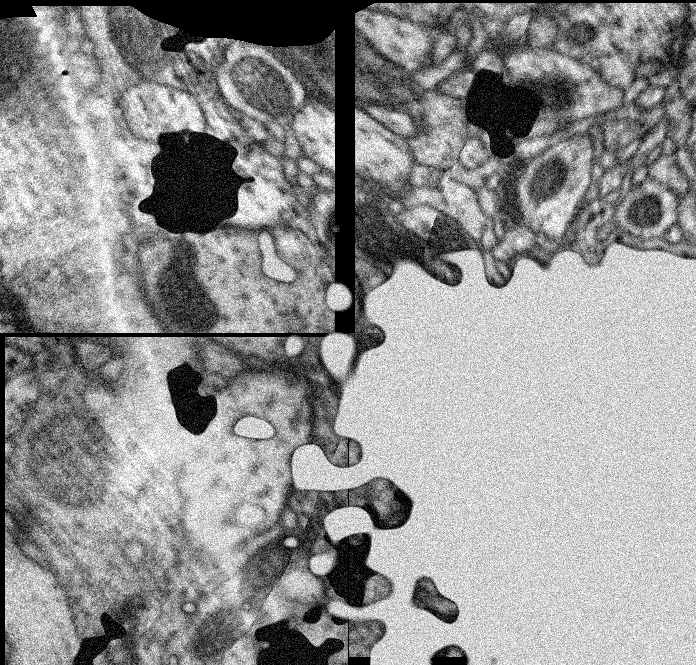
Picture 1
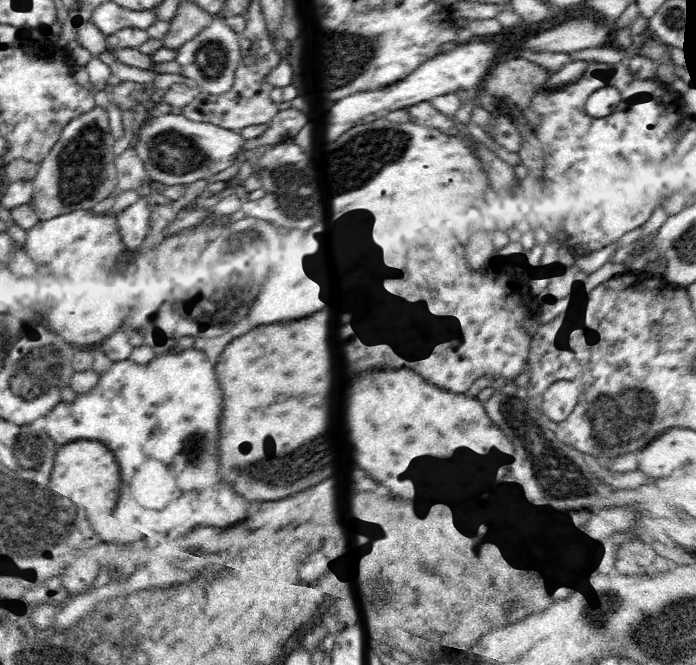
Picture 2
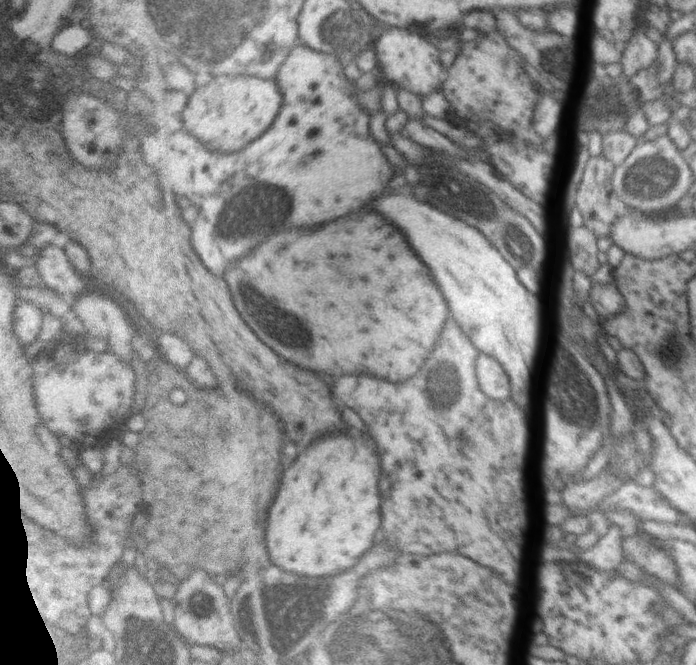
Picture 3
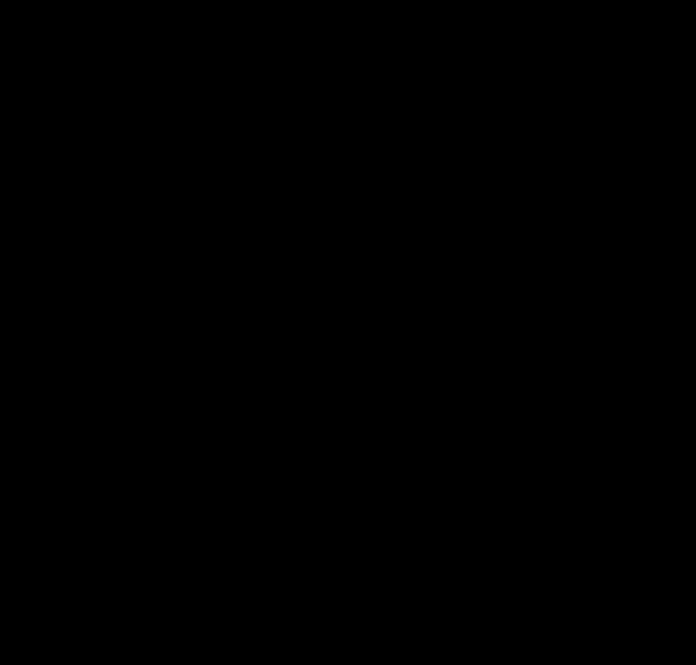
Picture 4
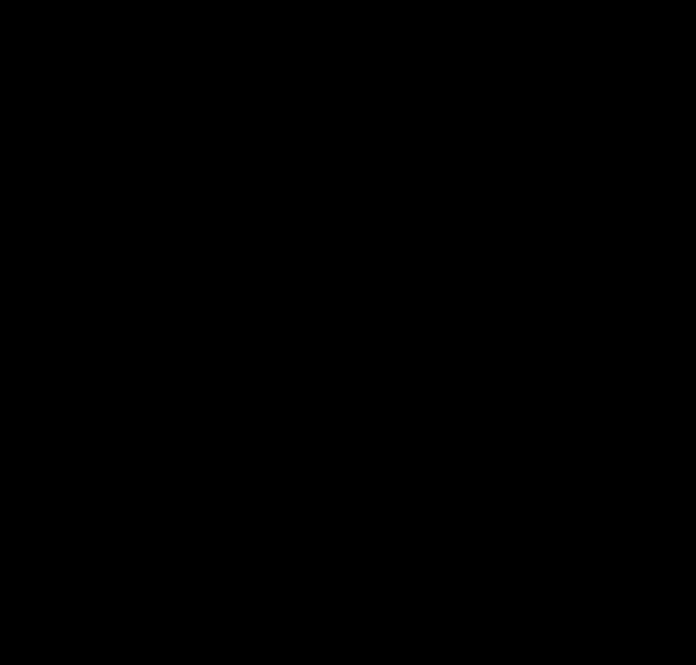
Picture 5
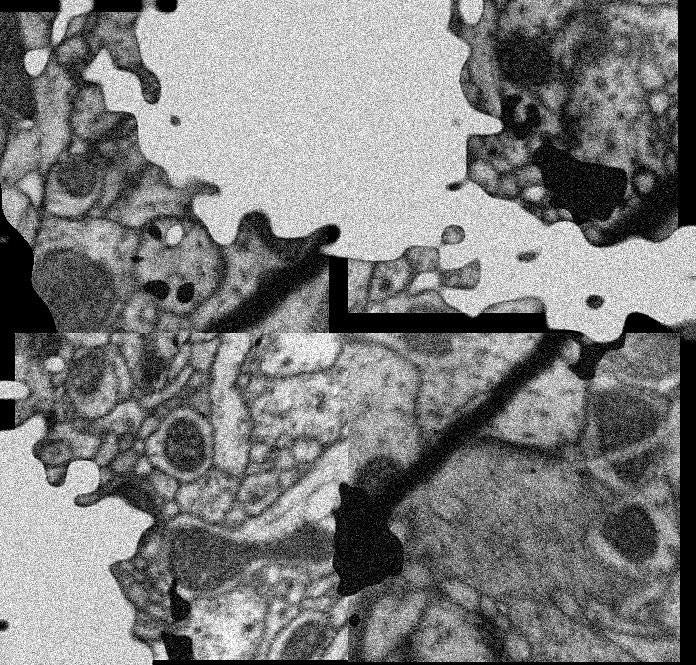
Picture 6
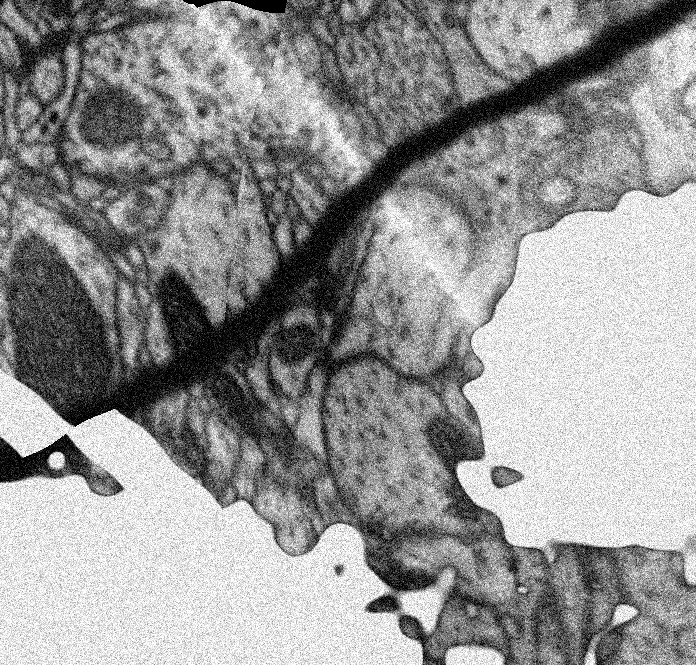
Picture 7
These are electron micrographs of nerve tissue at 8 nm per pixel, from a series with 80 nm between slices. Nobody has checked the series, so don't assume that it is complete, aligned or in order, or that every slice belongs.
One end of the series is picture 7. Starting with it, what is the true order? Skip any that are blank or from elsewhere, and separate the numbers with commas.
7, 1, 2, 3, 6

